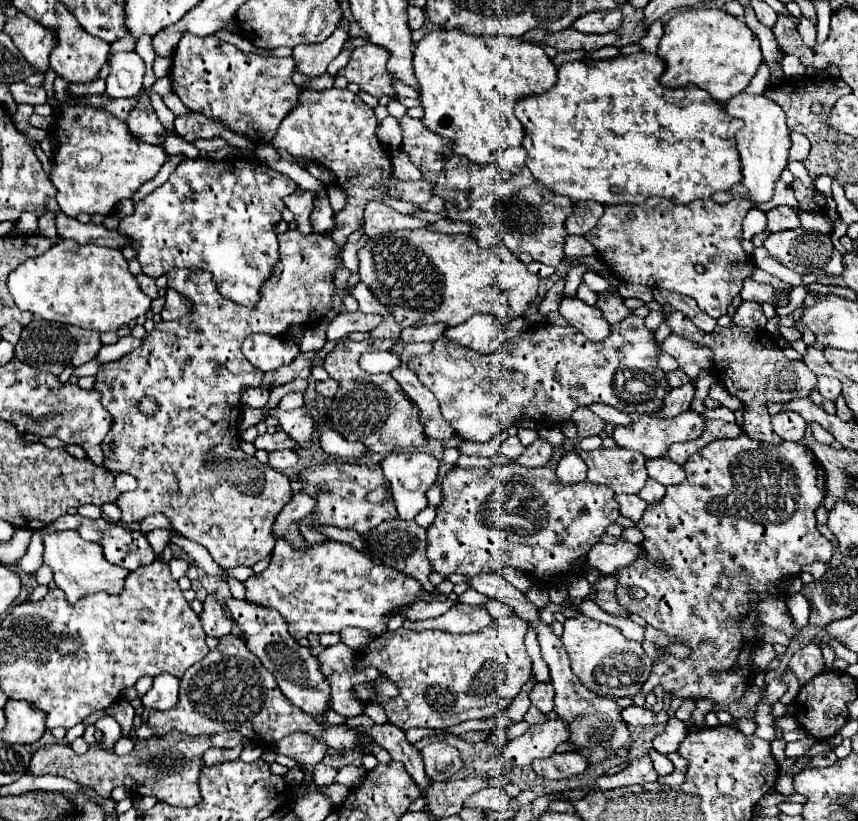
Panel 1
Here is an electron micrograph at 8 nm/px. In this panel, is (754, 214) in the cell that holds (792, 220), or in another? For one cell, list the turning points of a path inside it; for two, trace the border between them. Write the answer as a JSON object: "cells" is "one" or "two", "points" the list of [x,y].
{"cells":"two","points":[[751,240],[756,234],[758,234],[758,232],[761,232],[764,228],[766,228],[767,218],[765,213]]}

